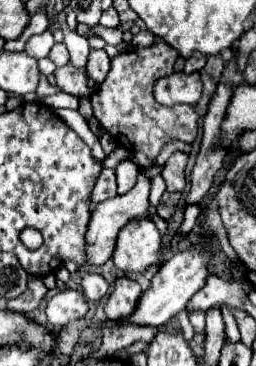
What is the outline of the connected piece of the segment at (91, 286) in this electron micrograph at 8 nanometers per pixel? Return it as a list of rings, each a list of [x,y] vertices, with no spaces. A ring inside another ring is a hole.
[[[86,274],[82,278],[82,288],[86,300],[90,302],[100,302],[108,294],[108,282],[100,274]]]

